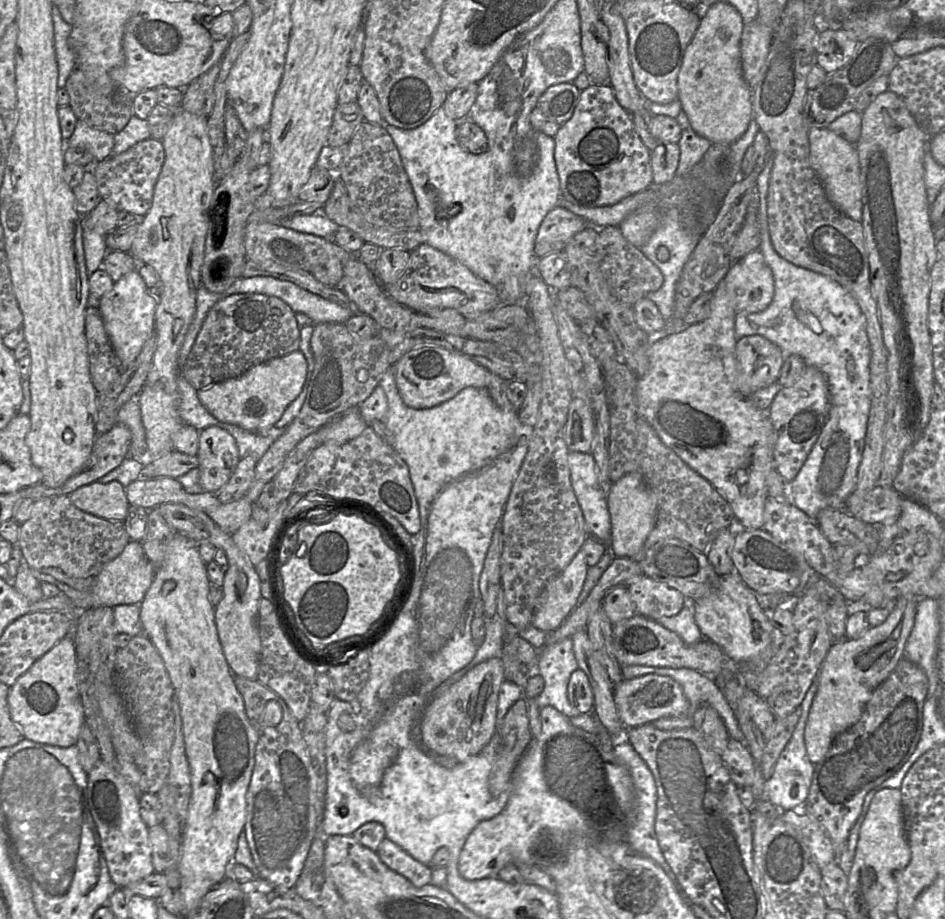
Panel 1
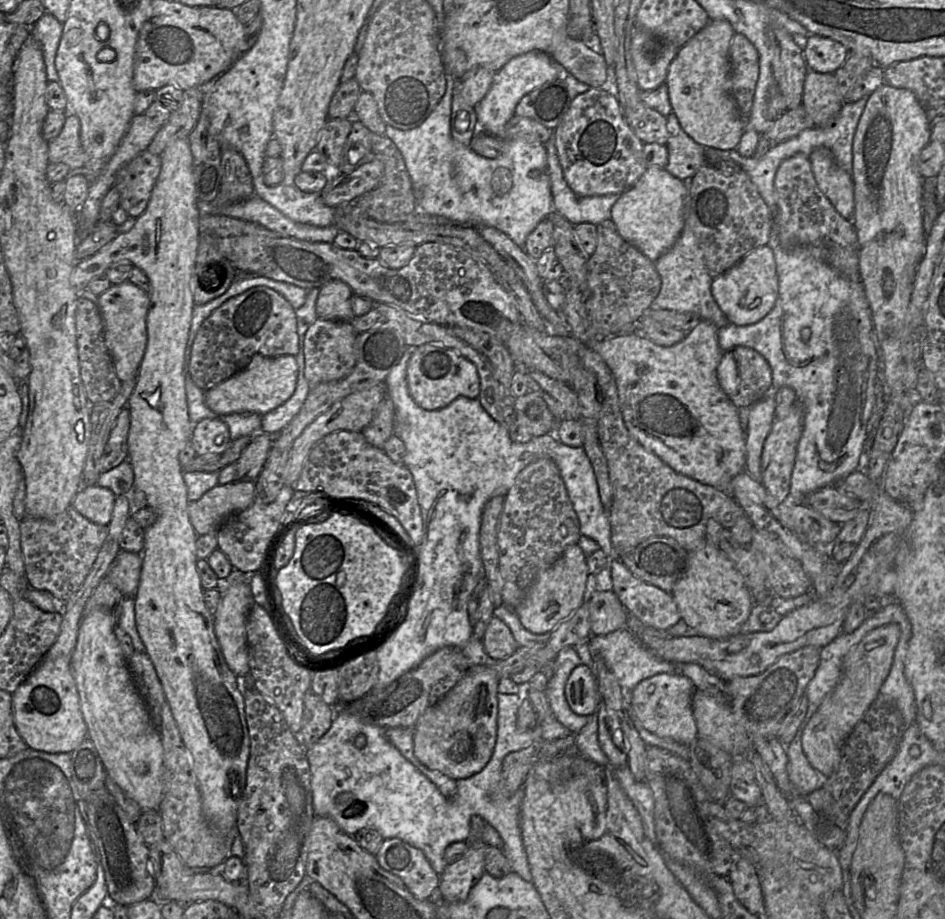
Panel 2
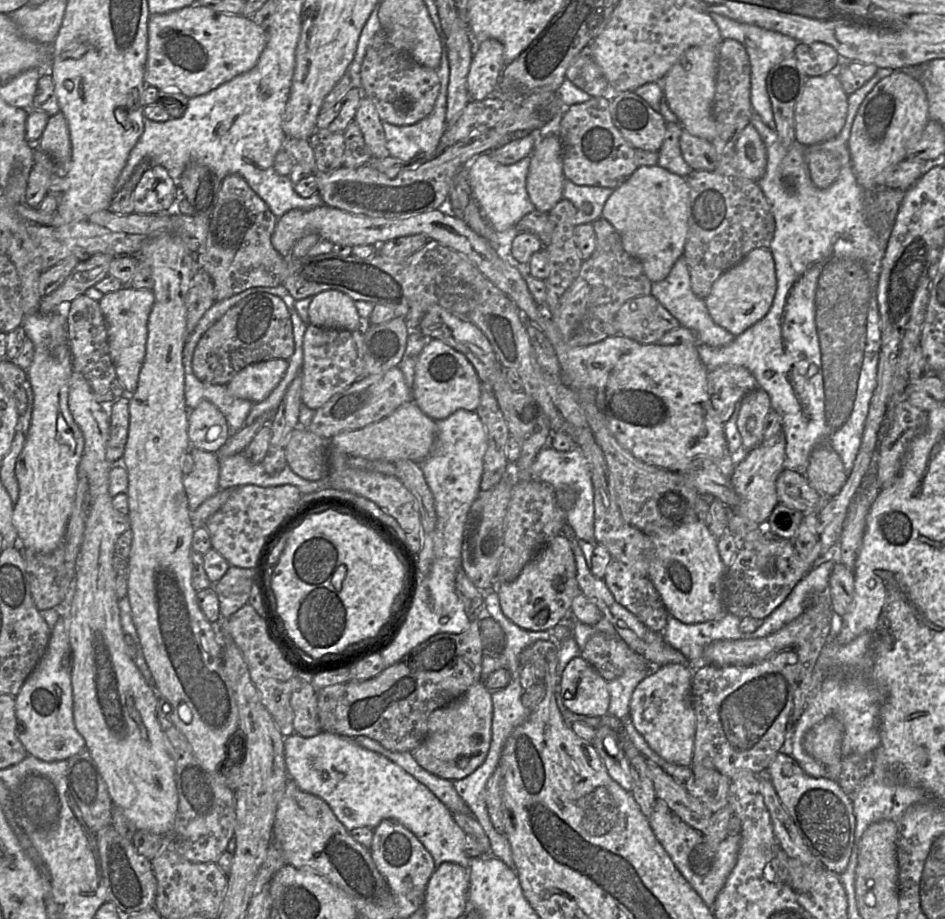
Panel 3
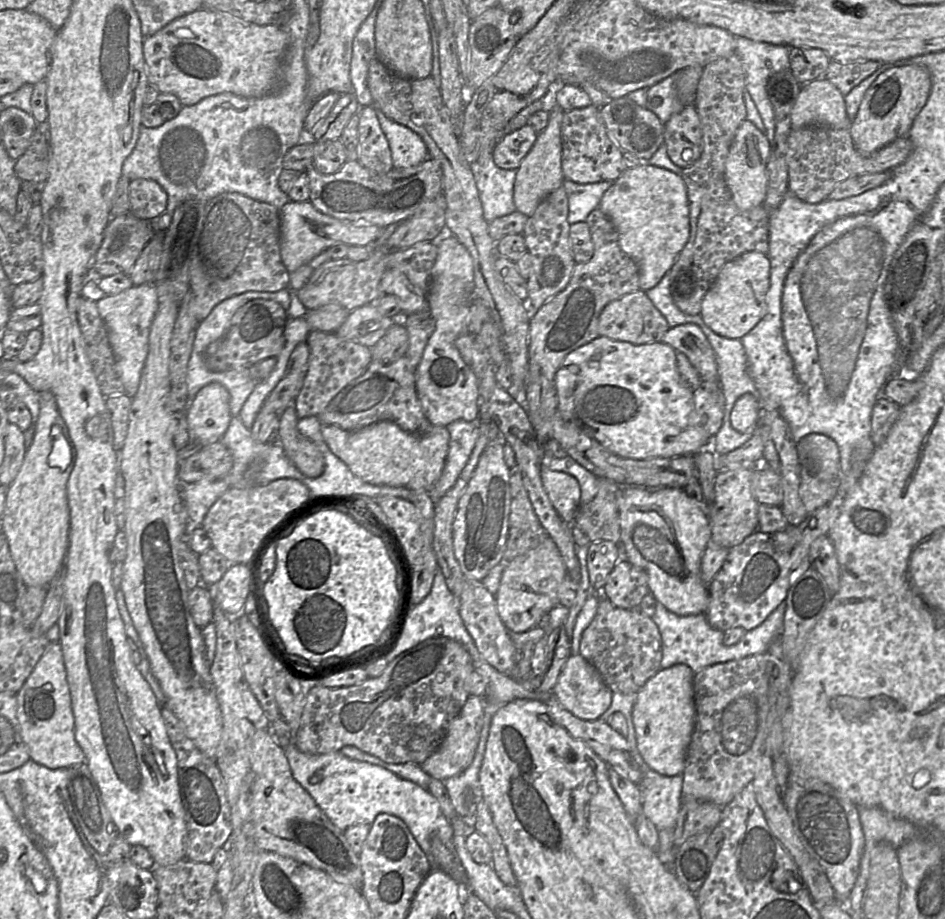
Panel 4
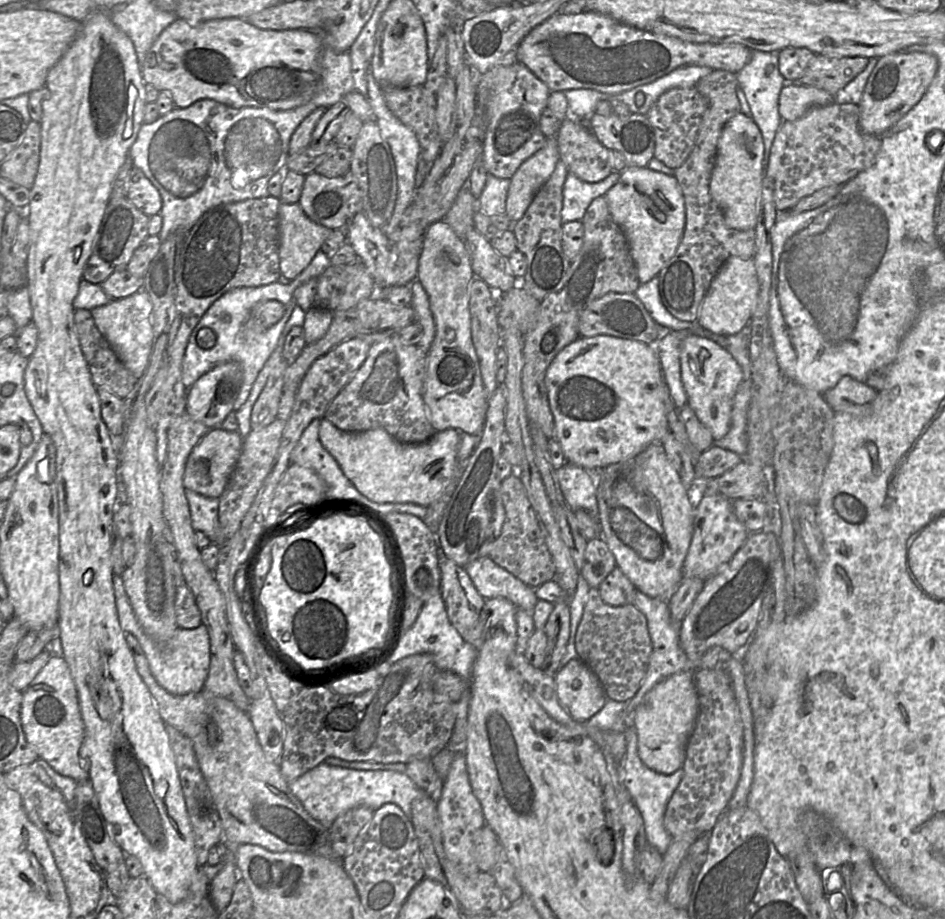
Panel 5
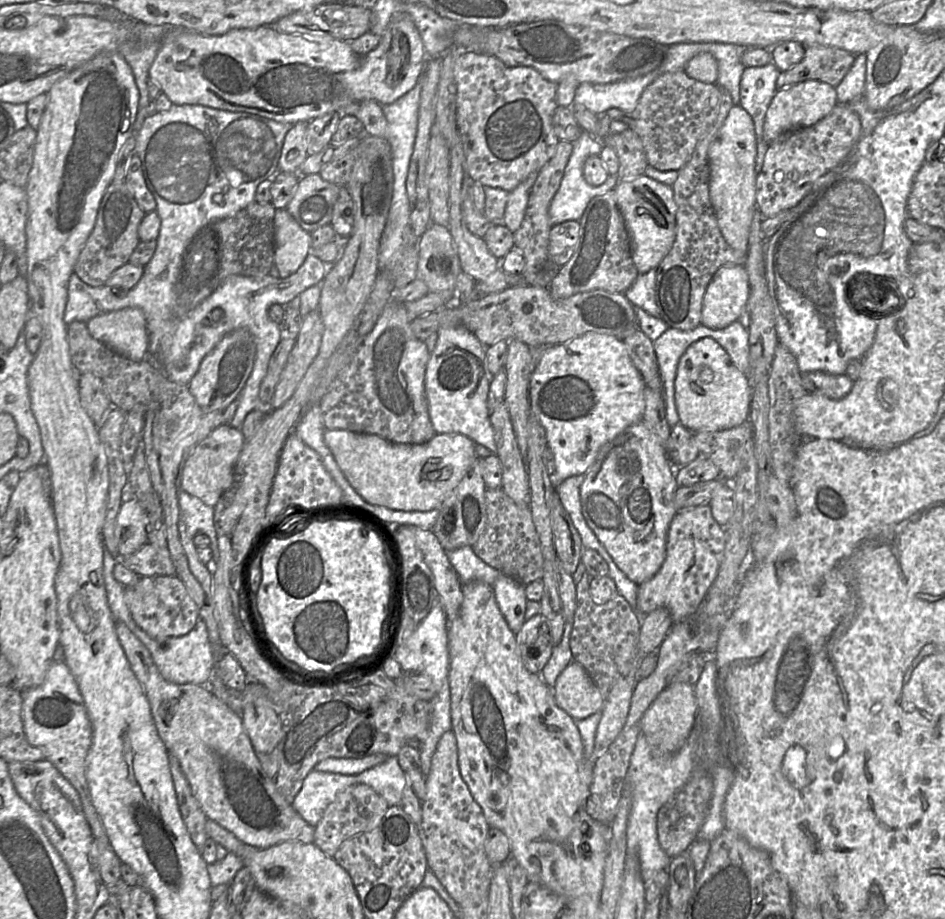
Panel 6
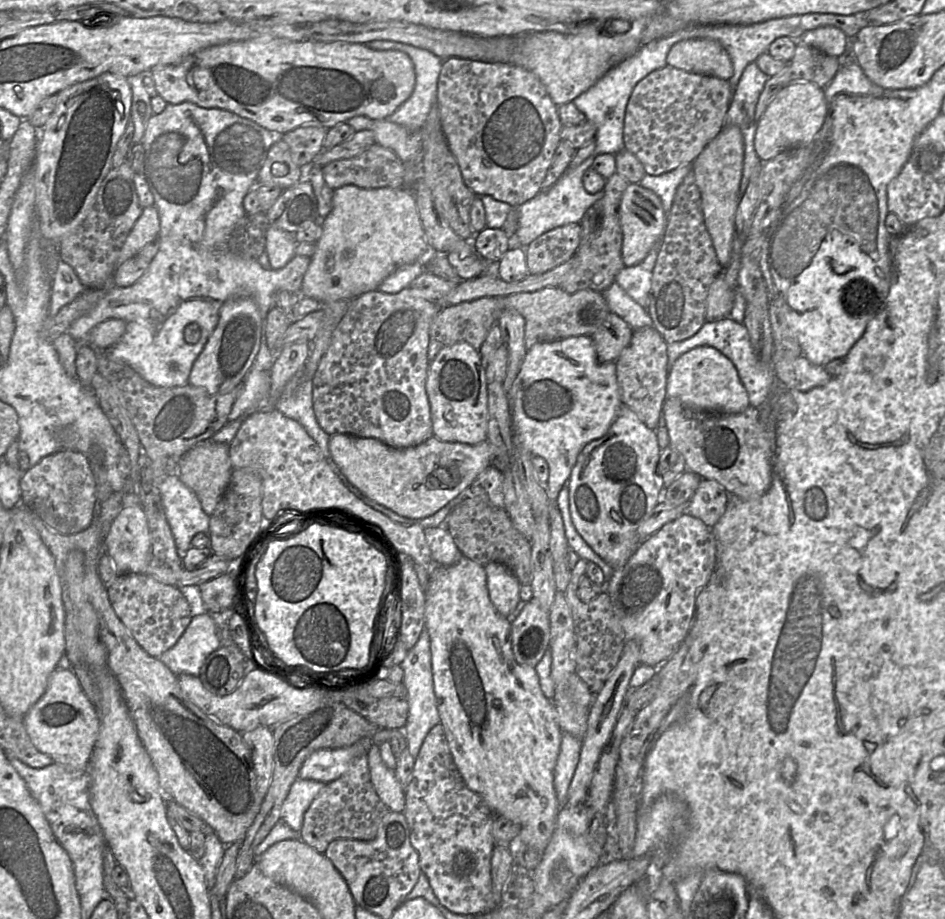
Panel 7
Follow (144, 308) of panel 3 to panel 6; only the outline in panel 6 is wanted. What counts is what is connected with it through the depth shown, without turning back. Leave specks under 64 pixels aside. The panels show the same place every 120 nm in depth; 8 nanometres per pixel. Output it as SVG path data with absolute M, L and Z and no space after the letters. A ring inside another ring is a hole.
M124 308L91 318L87 322L93 338L134 361L148 357L149 334L144 312Z

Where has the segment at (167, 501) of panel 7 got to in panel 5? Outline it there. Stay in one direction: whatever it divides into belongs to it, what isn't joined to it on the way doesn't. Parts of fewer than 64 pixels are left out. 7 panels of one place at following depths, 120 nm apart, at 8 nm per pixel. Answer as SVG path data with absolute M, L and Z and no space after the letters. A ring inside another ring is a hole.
M185 489L185 497L193 530L203 532L211 543L217 543L219 499L205 497L189 489Z

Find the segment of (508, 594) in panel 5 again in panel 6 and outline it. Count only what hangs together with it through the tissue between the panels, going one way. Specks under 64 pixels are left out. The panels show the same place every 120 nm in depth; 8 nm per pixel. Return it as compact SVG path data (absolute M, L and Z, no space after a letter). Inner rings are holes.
M471 546L447 551L447 556L463 583L482 581L492 586L501 572L486 564Z

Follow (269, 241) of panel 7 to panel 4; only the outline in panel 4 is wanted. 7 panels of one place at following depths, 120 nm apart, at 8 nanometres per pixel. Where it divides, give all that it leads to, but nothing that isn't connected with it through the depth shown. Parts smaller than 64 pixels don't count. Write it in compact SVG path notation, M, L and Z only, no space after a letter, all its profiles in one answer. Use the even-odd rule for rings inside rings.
M309 201L287 202L280 210L280 253L289 273L308 264L329 247L344 243L356 246L372 246L385 236L386 227L365 221L342 221L318 211Z

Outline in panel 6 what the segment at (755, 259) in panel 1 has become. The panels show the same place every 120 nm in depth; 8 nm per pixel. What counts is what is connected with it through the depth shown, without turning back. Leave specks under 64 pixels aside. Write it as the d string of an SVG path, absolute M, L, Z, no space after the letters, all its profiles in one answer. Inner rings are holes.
M729 264L720 267L710 280L701 311L701 323L711 329L722 329L738 321L741 313L746 311L749 297L749 280L743 265Z

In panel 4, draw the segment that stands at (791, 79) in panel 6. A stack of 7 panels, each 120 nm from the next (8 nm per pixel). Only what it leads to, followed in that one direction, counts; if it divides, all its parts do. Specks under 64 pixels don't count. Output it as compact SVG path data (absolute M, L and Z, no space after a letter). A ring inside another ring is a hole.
M831 60L824 78L831 82L845 96L880 66L878 61L857 61L840 63Z

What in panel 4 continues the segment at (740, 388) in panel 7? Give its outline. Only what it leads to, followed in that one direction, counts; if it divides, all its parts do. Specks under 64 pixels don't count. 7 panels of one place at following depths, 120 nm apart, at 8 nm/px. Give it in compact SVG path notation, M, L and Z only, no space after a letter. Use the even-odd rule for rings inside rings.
M687 323L669 328L662 342L688 358L702 383L719 383L715 352L699 326Z

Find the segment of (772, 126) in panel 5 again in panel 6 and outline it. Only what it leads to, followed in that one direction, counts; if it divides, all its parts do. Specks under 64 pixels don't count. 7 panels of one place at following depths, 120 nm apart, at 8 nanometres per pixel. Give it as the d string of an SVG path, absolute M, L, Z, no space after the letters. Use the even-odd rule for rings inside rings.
M771 61L761 67L745 67L740 82L739 103L753 119L756 139L757 153L755 159L755 169L757 174L760 172L765 154L769 148L763 138L763 128L766 112L780 89L776 82L781 71Z

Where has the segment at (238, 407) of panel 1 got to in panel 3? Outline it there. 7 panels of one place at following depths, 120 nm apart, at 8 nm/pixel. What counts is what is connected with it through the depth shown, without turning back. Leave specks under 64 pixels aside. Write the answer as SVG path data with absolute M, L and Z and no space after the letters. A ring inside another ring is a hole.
M284 359L253 363L242 369L227 384L231 396L252 403L265 400L279 384L288 368Z

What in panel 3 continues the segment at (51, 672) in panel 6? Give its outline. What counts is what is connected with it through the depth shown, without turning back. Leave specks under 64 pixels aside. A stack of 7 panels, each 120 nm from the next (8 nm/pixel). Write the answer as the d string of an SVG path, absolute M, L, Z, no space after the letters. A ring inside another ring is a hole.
M60 616L52 629L46 651L15 697L16 735L28 755L45 762L67 760L81 752L85 740L77 731L73 717L71 674L67 670L69 618Z

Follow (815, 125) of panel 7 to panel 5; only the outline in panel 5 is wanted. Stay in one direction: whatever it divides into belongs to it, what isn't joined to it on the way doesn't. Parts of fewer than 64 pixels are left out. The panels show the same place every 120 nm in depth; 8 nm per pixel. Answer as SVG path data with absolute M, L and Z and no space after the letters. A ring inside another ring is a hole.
M789 83L780 93L779 113L783 121L794 121L814 107L835 103L835 95L802 83Z

